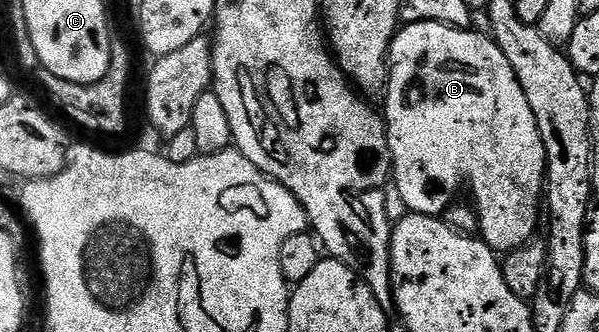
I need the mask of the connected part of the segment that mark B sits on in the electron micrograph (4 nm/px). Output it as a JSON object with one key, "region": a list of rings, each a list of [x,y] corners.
{"region":[[[419,22],[418,24],[406,24],[398,31],[397,35],[393,37],[393,44],[389,48],[389,82],[387,91],[384,93],[383,101],[385,100],[385,112],[383,108],[383,119],[386,129],[389,133],[389,149],[391,150],[391,158],[393,159],[393,170],[391,173],[392,183],[399,190],[399,194],[403,197],[406,209],[409,212],[418,212],[424,216],[440,217],[442,214],[448,213],[451,205],[458,199],[457,196],[461,192],[461,187],[466,184],[467,187],[473,191],[473,200],[471,199],[472,207],[476,211],[477,223],[479,225],[480,239],[484,240],[494,252],[498,254],[508,254],[515,248],[528,243],[534,239],[533,236],[537,232],[537,219],[542,219],[543,216],[543,193],[545,190],[545,147],[543,146],[543,138],[539,134],[539,126],[535,122],[535,114],[531,114],[531,105],[527,102],[527,94],[523,94],[523,86],[519,86],[519,78],[515,78],[515,70],[511,70],[511,62],[507,62],[503,50],[499,50],[499,46],[488,35],[485,36],[481,32],[473,32],[469,28],[453,28],[449,24],[440,24],[439,22]]]}

